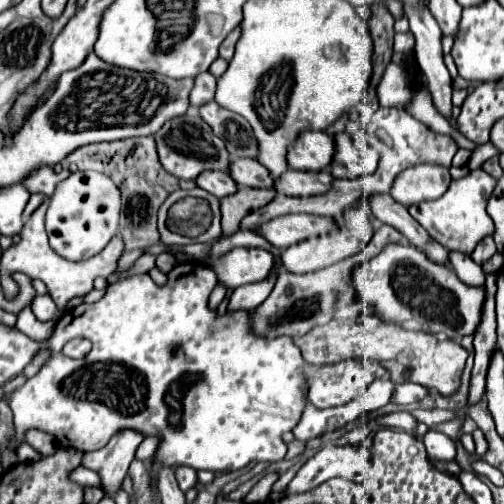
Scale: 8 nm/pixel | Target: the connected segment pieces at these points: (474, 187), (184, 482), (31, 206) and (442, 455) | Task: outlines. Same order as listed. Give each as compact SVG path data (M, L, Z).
M482 169L470 171L466 177L450 183L448 191L436 201L424 201L410 207L412 217L444 247L450 251L460 251L464 255L472 255L474 247L488 235L494 233L492 217L486 213L486 203L496 187L496 179L492 179Z
M180 467L176 469L176 481L180 483L180 489L186 493L188 489L200 489L200 481L196 477L196 471L188 469L188 467Z
M40 193L32 194L23 211L23 219L28 219L31 216L31 214L42 204L42 201L44 201L44 199L45 196Z
M430 429L424 435L426 451L436 461L456 461L456 441L452 441L448 435Z

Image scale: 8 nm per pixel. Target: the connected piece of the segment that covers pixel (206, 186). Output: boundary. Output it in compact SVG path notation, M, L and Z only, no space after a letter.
M214 171L214 173L208 173L208 175L200 175L200 179L196 179L196 185L202 187L204 191L208 191L208 193L220 197L220 199L238 191L236 181L230 175L224 175L222 171L220 173Z

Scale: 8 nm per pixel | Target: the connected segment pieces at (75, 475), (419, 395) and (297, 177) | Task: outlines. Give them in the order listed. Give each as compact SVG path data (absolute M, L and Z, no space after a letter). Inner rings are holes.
M76 467L72 473L70 473L70 481L74 481L74 483L78 483L78 485L94 485L94 487L98 487L98 477L94 475L94 471L90 471L90 469L86 469L86 467Z
M402 383L394 387L394 395L392 395L392 403L398 405L410 405L410 403L418 403L426 397L428 389L420 387L416 383Z
M286 171L280 179L276 179L274 189L292 197L310 197L322 195L332 189L332 173L328 171Z

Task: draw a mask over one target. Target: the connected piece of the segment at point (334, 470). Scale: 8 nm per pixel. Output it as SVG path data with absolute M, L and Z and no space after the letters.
M352 445L324 447L300 467L296 477L286 487L284 497L310 491L336 475L344 475L354 481L364 481L368 473L370 473L368 447L352 447Z

